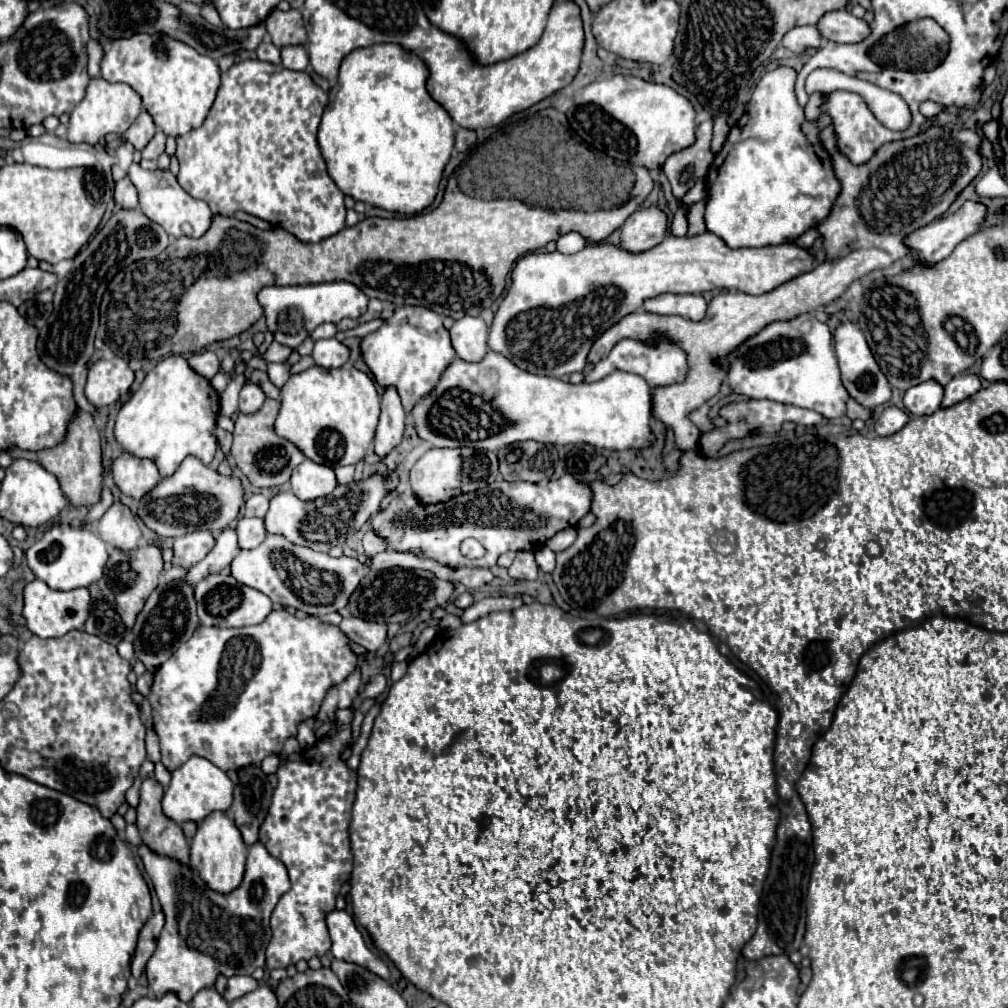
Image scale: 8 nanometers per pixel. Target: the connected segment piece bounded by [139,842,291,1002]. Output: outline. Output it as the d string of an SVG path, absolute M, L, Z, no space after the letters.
M261 842L249 848L243 882L229 894L207 888L191 864L185 866L179 860L161 856L145 844L139 846L139 856L165 914L165 928L145 970L149 988L157 998L175 992L179 1000L189 1002L201 988L213 986L217 974L231 978L235 974L253 974L265 966L265 948L271 938L269 916L291 884L285 866Z

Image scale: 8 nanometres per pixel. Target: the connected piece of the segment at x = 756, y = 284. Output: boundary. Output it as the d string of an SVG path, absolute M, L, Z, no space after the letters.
M703 232L697 236L677 238L669 234L661 244L649 248L647 252L627 252L615 244L587 244L575 254L561 252L531 252L525 254L511 272L511 284L507 296L501 300L493 324L491 324L491 344L493 352L507 356L515 366L543 376L561 378L565 374L581 372L585 368L591 342L595 342L611 324L617 324L623 316L643 308L643 302L651 296L663 292L671 294L699 294L705 290L739 290L745 294L765 294L779 284L809 272L815 266L807 250L795 244L763 246L763 248L735 248L731 250L719 236Z

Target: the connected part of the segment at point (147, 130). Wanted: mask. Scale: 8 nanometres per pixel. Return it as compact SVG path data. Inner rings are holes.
M143 110L137 116L137 120L129 126L129 130L123 134L123 138L127 142L131 142L135 146L135 150L143 150L149 144L149 140L153 138L155 130L157 130L157 126L155 126L151 114L147 110Z

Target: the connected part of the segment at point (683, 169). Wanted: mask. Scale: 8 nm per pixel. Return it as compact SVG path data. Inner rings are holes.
M709 118L699 124L697 142L693 146L675 152L665 160L665 176L671 182L673 194L677 198L683 198L683 194L695 184L695 180L707 174L707 168L711 166L713 160L711 132L713 132L713 120Z

